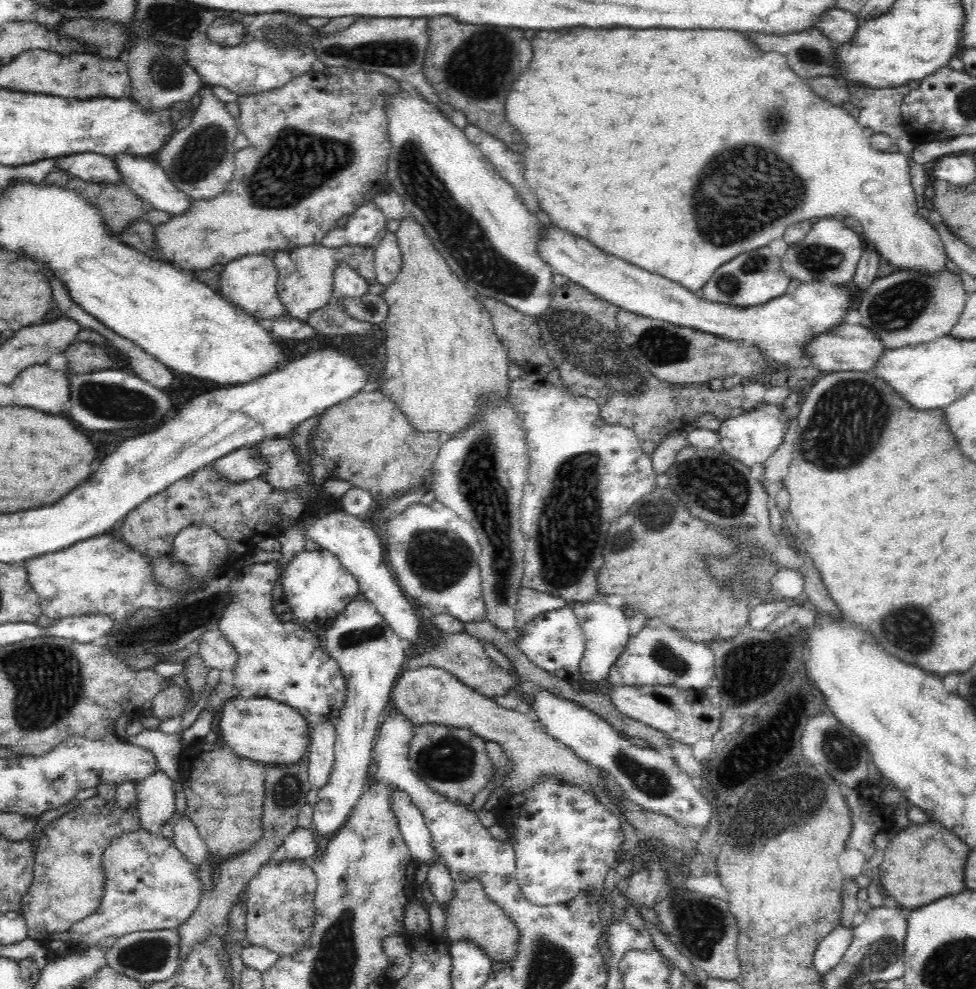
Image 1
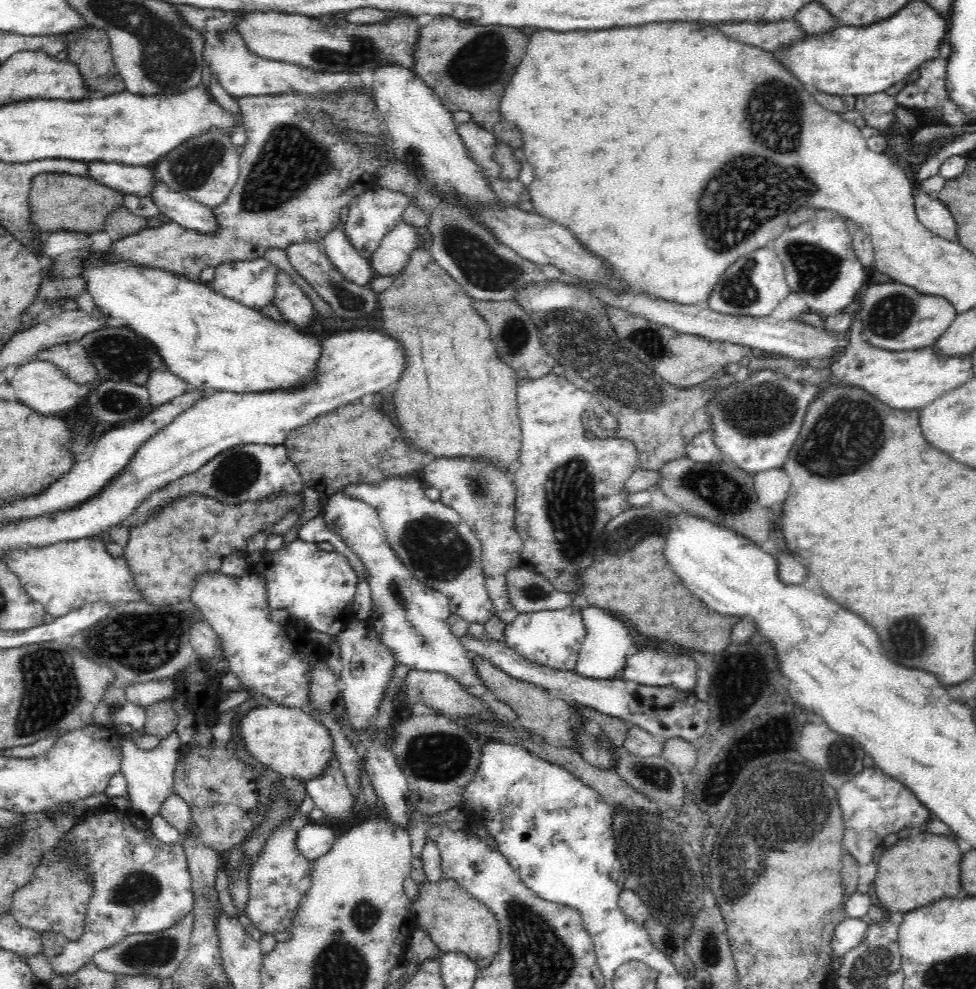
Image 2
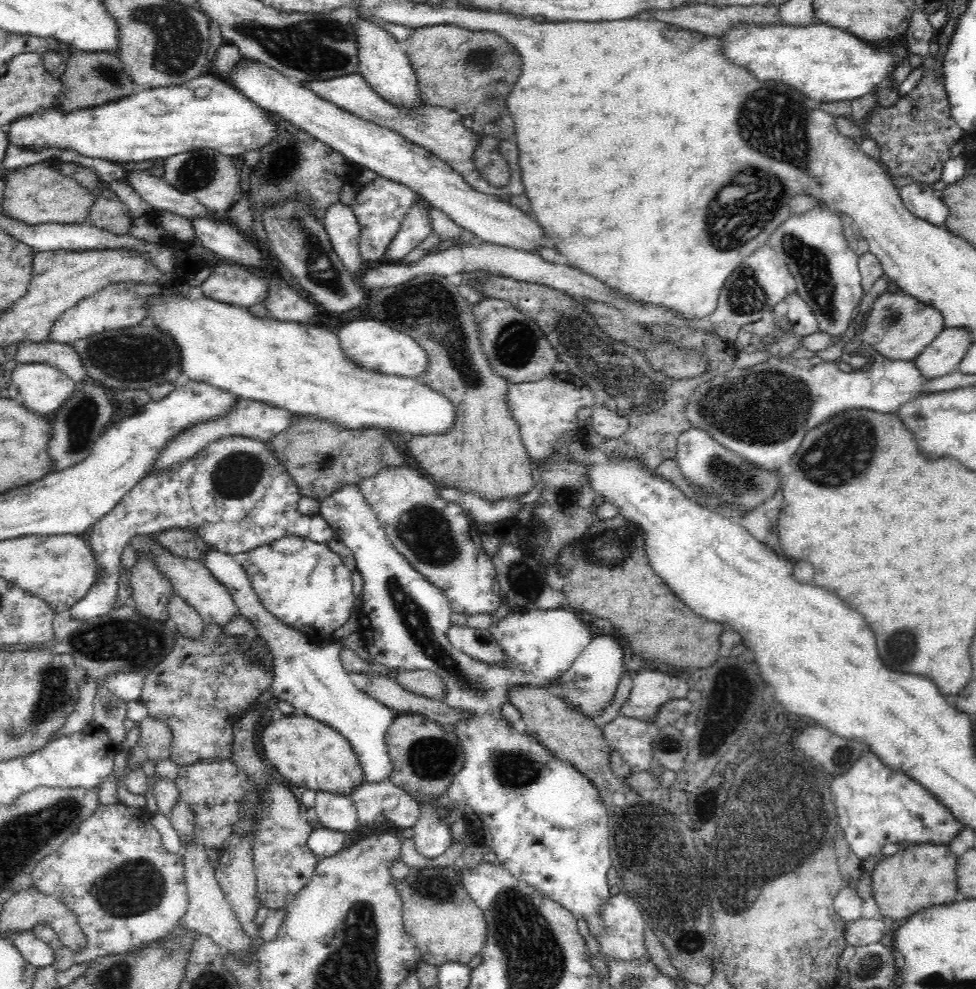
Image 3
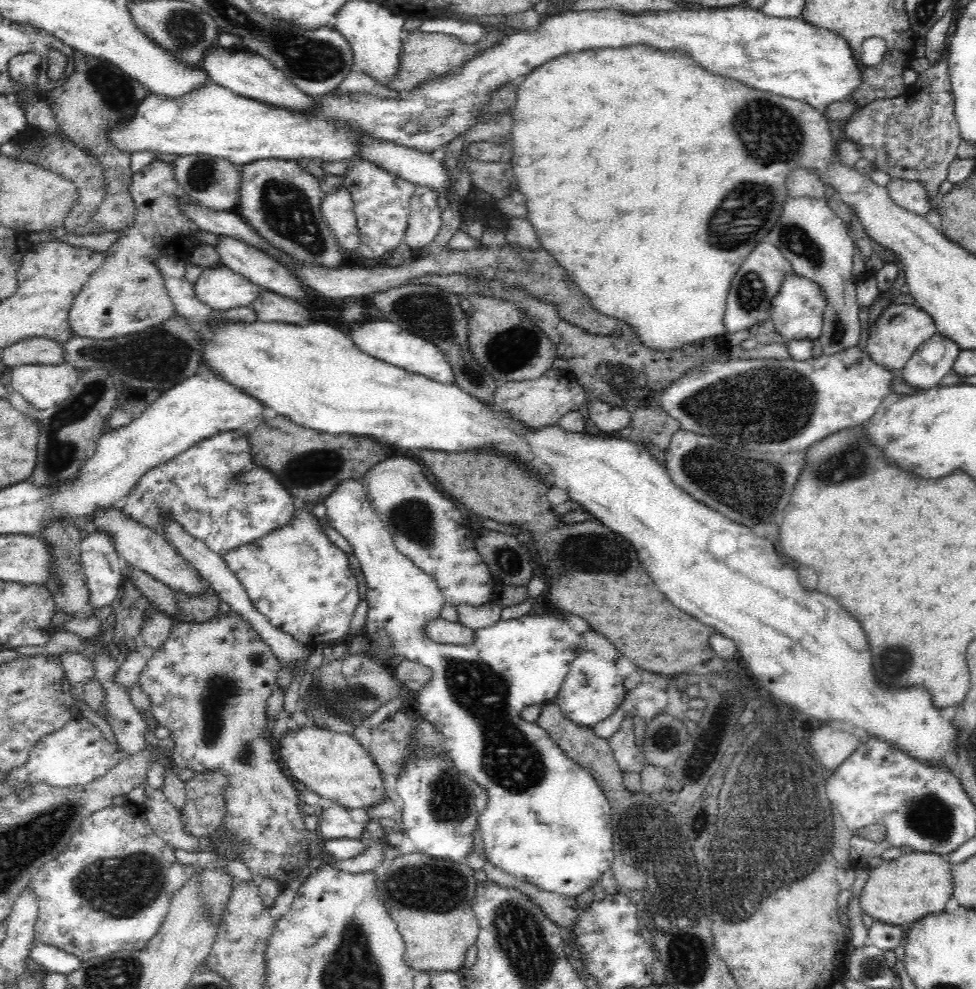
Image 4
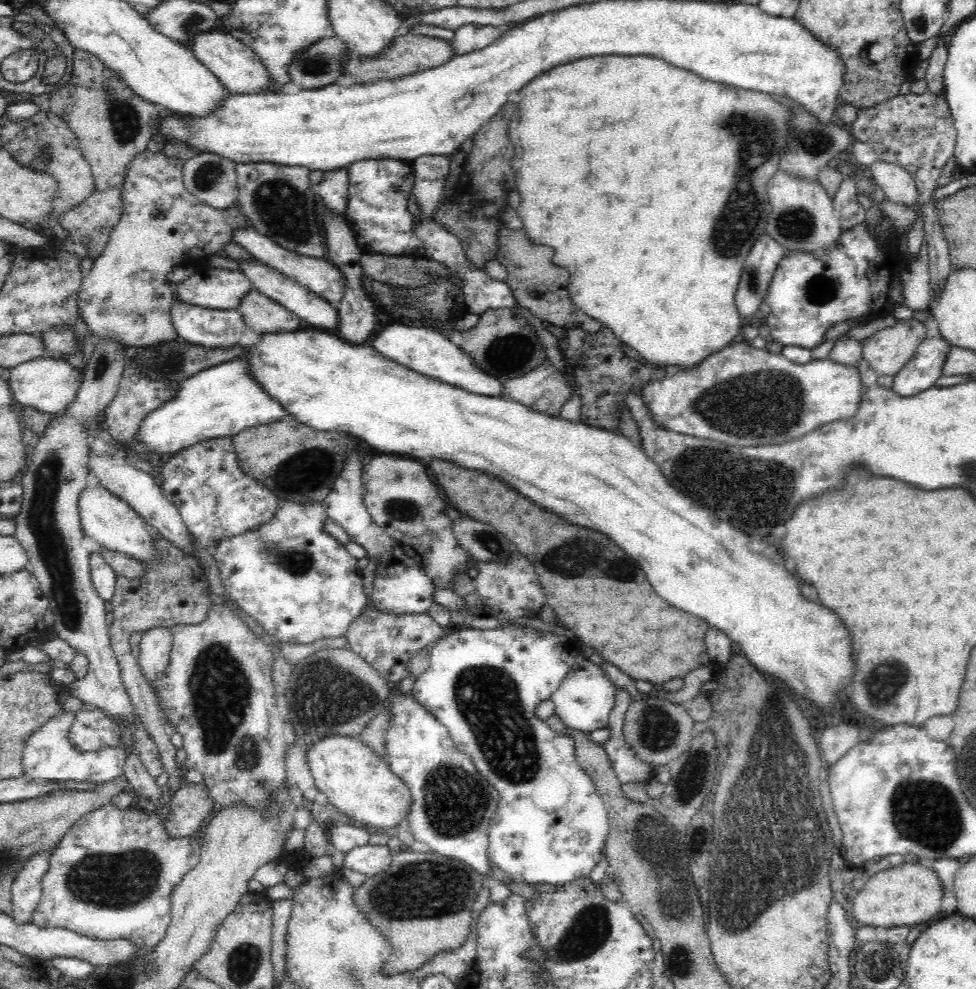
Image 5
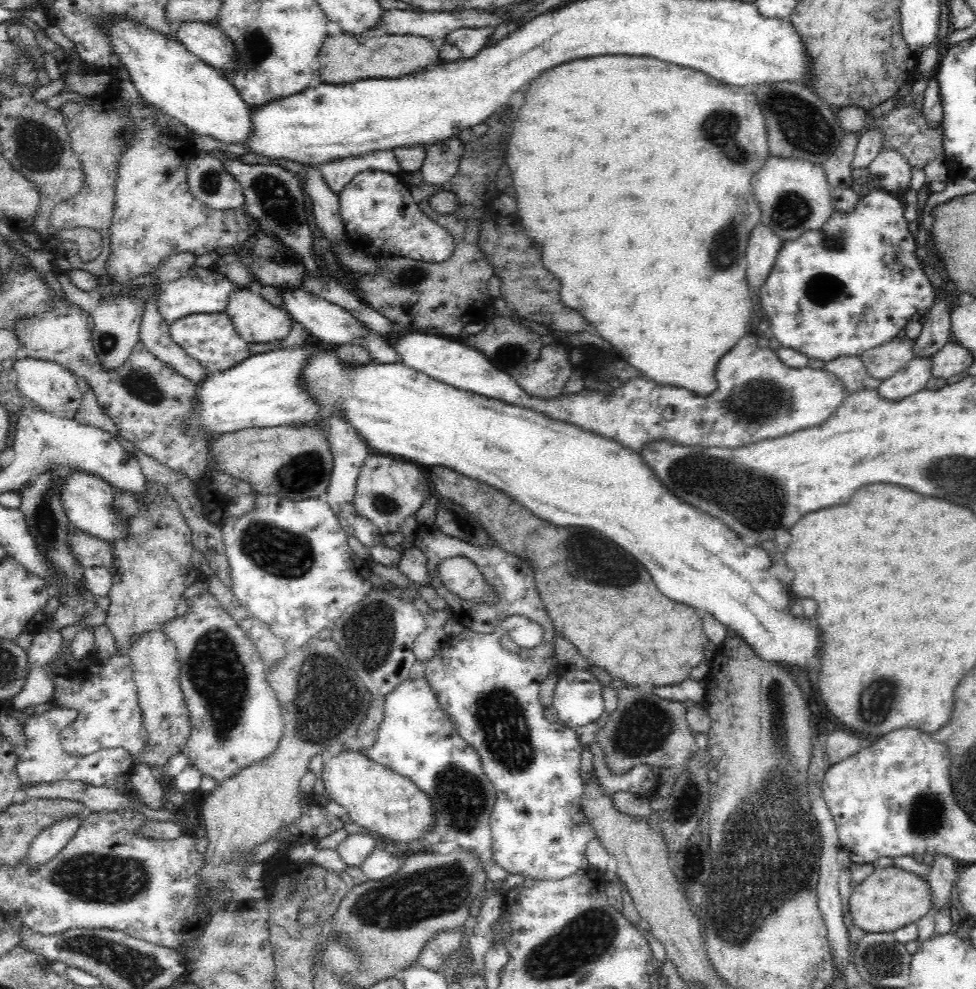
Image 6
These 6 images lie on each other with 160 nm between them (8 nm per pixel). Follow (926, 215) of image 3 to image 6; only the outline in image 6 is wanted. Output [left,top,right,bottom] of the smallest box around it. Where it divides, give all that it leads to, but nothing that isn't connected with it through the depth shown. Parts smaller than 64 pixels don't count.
[868,147,912,195]

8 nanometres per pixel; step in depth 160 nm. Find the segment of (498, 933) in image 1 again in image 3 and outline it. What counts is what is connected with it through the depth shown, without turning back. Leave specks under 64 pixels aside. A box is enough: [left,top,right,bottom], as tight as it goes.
[395,868,486,967]

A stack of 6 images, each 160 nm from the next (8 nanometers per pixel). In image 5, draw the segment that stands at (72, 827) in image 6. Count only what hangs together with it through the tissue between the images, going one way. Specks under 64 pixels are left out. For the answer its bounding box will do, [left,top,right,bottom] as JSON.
[11,854,51,926]

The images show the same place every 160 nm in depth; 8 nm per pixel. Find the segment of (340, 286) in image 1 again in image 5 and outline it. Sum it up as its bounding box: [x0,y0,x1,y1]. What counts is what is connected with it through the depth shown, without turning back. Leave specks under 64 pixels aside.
[315,167,349,216]

